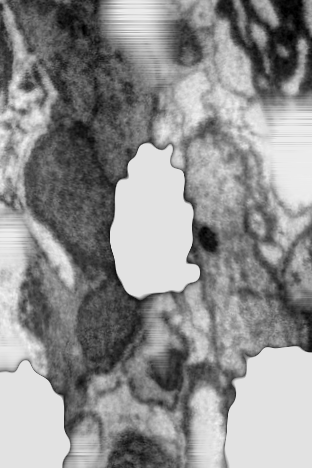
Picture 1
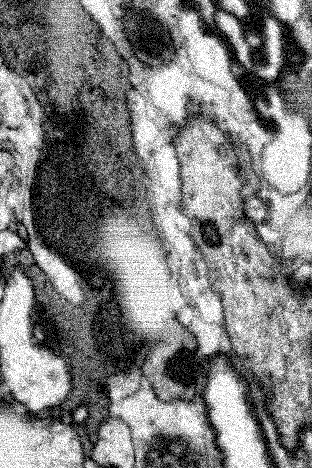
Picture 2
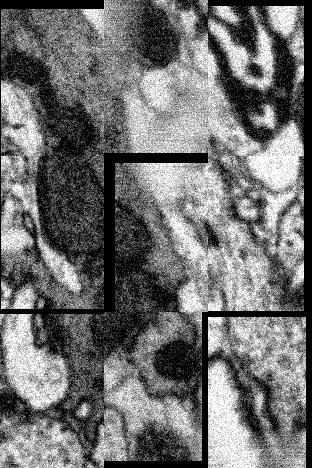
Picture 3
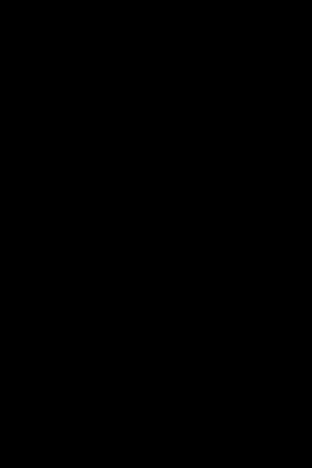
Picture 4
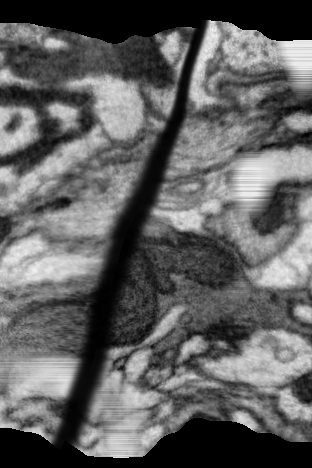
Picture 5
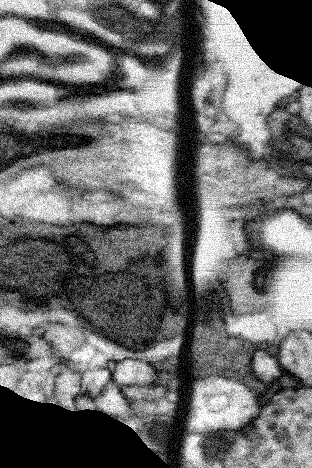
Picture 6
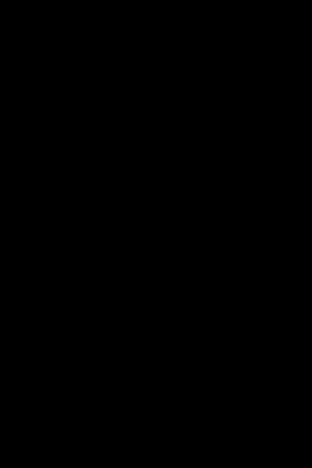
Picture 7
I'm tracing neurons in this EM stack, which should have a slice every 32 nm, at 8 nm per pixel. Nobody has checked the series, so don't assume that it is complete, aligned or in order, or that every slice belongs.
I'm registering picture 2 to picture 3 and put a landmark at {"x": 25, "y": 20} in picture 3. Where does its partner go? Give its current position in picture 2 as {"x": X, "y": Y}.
{"x": 30, "y": 11}

